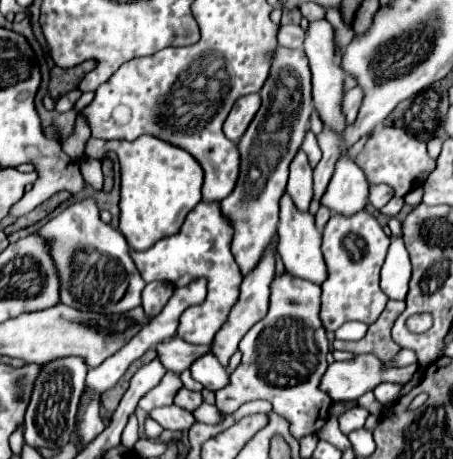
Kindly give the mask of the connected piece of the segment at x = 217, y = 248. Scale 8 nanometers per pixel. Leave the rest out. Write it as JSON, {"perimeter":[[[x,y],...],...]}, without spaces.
{"perimeter":[[[197,203],[195,209],[189,211],[185,217],[179,233],[171,237],[159,239],[153,247],[147,251],[133,251],[131,259],[137,265],[139,273],[143,275],[145,283],[151,281],[169,281],[175,287],[187,285],[191,279],[207,277],[207,299],[201,305],[189,307],[181,315],[179,331],[177,335],[193,345],[207,345],[213,341],[217,331],[225,325],[225,319],[239,299],[239,287],[241,287],[241,269],[237,267],[231,254],[230,246],[233,238],[233,227],[229,221],[221,215],[219,203]]]}

